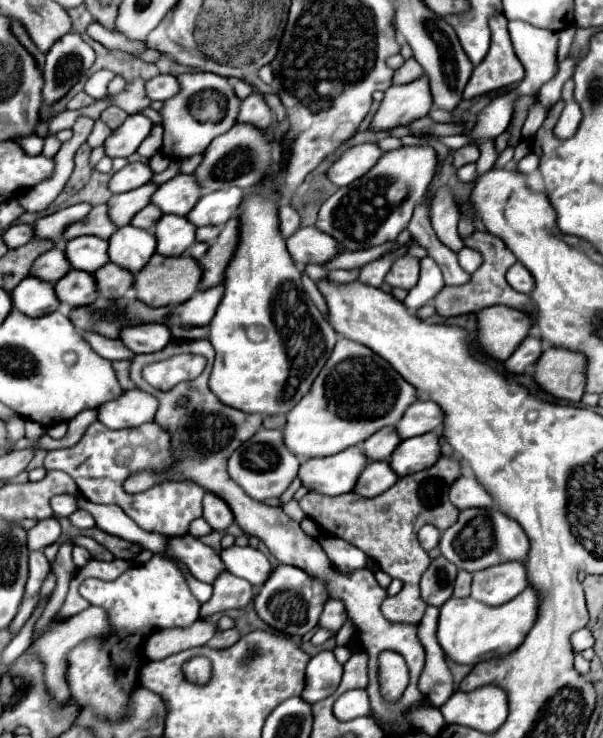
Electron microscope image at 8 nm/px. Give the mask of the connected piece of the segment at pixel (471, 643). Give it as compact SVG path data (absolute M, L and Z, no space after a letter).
M530 586L524 592L520 592L514 600L510 600L502 606L496 606L496 608L478 604L472 598L468 598L468 600L450 598L440 608L438 642L452 662L476 666L476 664L492 660L492 658L508 656L510 652L520 648L520 644L524 642L526 634L530 632L530 628L536 620L536 614L538 614L538 596Z

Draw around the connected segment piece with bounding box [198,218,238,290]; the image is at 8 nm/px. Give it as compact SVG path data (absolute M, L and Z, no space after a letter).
M232 218L232 220L228 220L228 224L224 224L216 242L210 244L206 256L198 260L198 264L202 268L200 290L214 288L224 280L224 270L234 254L236 242L238 242L238 218Z

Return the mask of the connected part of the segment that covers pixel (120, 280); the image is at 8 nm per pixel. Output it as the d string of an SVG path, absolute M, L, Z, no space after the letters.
M108 262L94 272L94 280L96 280L96 288L98 288L100 298L116 300L128 292L128 288L132 286L134 274Z

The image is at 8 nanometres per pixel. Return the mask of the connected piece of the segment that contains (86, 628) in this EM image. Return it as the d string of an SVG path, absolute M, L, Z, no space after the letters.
M90 606L90 608L86 608L84 612L72 616L72 618L68 618L68 620L64 620L64 622L58 622L58 624L54 622L54 624L50 624L50 626L46 628L46 632L30 646L30 648L32 648L30 652L34 652L34 654L38 656L38 660L44 664L44 682L46 682L46 688L48 688L48 692L50 692L50 696L52 696L52 700L54 700L56 704L66 704L66 702L68 702L68 686L66 686L66 680L64 680L66 656L68 656L68 652L70 652L76 644L80 644L82 640L92 638L92 636L104 636L106 632L108 632L106 612L104 612L102 608L98 608L98 606Z

